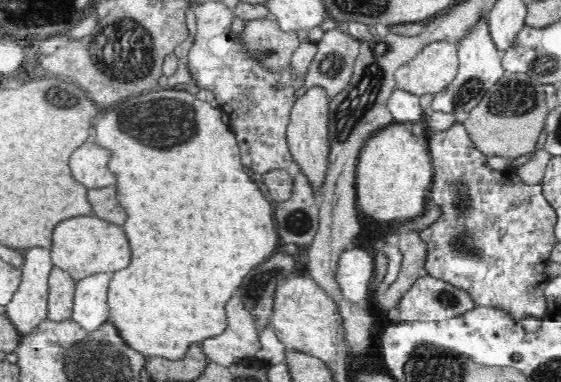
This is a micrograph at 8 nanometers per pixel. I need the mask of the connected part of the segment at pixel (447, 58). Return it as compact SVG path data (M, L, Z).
M431 41L394 72L396 89L422 99L444 89L459 72L455 42Z

